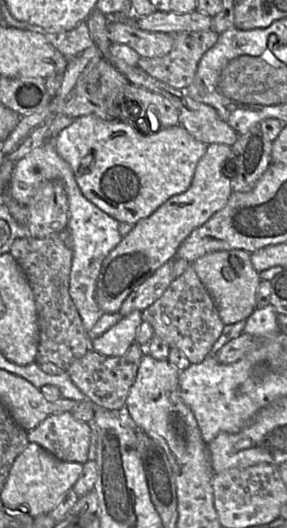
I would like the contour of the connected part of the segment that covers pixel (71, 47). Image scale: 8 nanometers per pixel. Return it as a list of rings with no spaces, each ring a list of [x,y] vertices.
[[[85,22],[75,28],[60,33],[45,33],[47,41],[60,51],[69,61],[85,49],[95,45]]]

